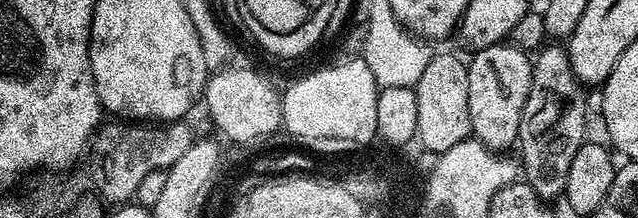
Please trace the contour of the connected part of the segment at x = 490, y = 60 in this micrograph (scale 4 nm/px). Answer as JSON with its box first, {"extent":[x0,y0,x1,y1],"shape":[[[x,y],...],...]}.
{"extent":[468,43,532,151],"shape":[[[499,43],[477,50],[469,58],[468,111],[473,136],[491,151],[503,151],[518,140],[522,108],[530,90],[532,57],[525,49],[509,43]]]}

